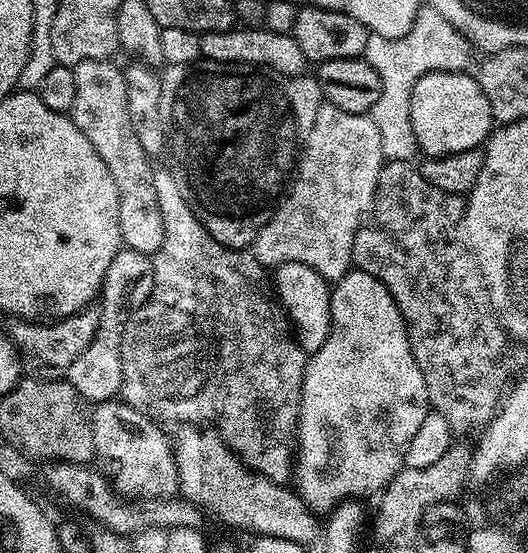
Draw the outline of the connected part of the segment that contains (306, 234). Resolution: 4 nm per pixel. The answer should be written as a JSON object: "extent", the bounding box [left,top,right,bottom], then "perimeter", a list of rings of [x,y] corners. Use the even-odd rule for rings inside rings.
{"extent":[254,102,386,282],"perimeter":[[[321,102],[314,126],[306,138],[300,163],[286,195],[279,201],[272,217],[256,233],[254,255],[259,264],[279,266],[284,263],[304,263],[312,267],[327,282],[341,280],[353,267],[352,247],[356,231],[366,219],[376,193],[378,174],[386,161],[382,154],[382,137],[371,115],[350,114],[338,106]]]}

